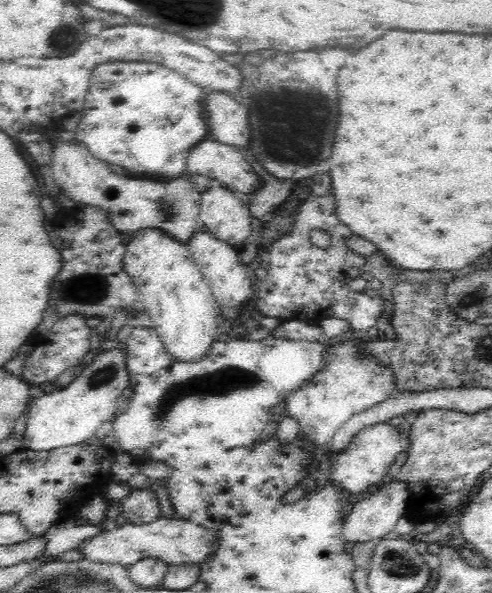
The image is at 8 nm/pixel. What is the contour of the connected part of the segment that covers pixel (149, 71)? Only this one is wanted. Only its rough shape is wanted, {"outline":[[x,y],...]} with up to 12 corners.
{"outline":[[161,64],[93,68],[75,139],[183,176],[208,90]]}

